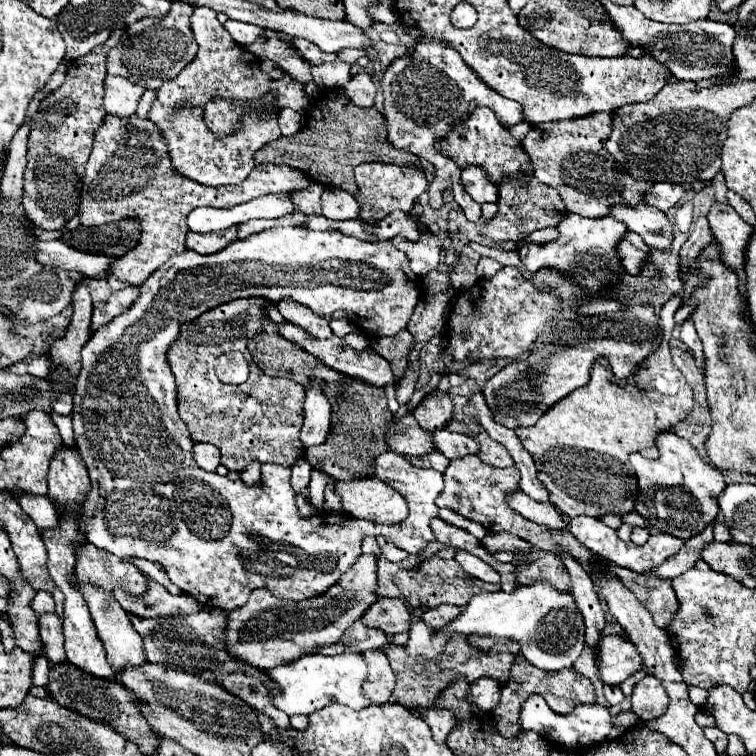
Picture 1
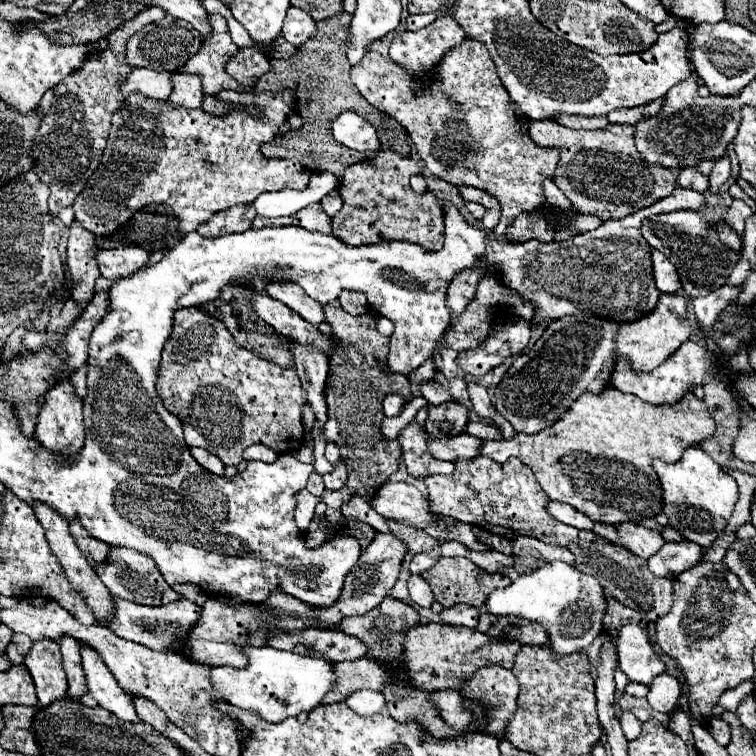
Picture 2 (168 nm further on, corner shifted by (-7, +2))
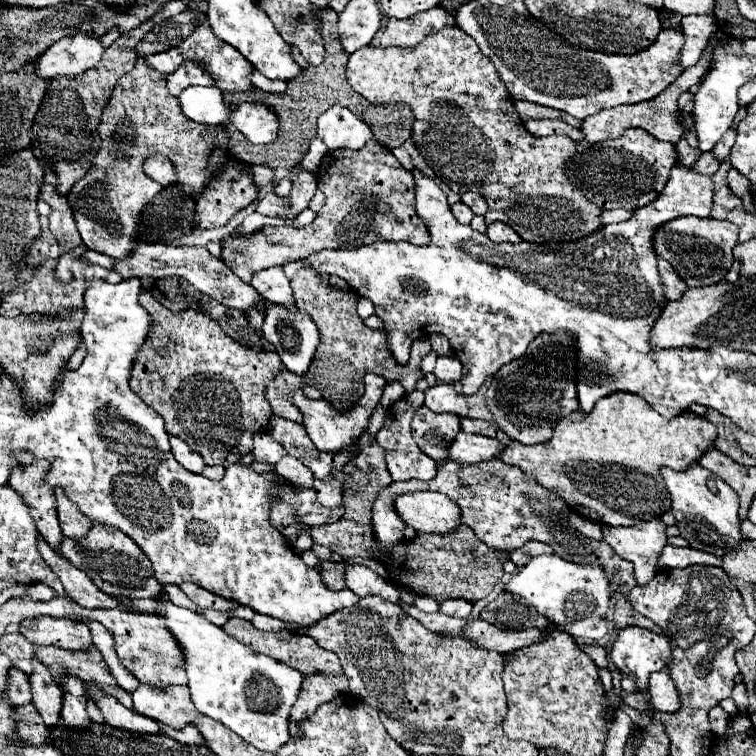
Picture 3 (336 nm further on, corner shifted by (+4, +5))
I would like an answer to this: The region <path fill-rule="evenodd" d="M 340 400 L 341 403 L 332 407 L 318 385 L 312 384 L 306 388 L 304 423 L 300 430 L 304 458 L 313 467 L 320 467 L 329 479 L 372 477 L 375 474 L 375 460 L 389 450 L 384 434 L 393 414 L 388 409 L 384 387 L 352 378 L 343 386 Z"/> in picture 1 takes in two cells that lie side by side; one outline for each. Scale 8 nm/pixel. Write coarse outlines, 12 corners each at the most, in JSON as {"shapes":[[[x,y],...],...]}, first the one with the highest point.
{"shapes":[[[352,378],[324,446],[304,458],[329,479],[372,477],[389,447],[384,387]],[[318,385],[306,388],[300,430],[306,451],[324,446],[332,406]]]}

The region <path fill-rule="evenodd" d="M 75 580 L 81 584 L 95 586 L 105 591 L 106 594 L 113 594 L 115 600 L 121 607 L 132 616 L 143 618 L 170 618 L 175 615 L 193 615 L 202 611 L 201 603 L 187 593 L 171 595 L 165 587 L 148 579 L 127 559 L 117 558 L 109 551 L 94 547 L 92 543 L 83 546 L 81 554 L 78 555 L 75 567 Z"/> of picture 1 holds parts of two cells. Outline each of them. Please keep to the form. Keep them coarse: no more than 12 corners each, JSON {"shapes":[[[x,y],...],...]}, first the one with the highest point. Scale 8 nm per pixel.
{"shapes":[[[89,542],[75,580],[106,594],[141,597],[148,578],[129,560]],[[148,579],[141,597],[113,591],[132,616],[170,618],[202,611],[187,593],[171,595]]]}

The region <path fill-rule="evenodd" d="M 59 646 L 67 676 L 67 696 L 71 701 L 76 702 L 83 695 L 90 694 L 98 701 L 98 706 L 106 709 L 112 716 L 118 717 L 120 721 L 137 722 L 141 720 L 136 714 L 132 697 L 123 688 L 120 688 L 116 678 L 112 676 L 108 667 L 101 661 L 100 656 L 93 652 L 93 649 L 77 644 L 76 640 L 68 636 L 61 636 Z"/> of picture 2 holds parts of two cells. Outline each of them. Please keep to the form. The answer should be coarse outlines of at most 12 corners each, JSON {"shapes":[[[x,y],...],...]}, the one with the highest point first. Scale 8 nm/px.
{"shapes":[[[61,636],[67,696],[76,702],[88,694],[80,647]],[[79,647],[88,694],[120,721],[140,721],[100,656]]]}

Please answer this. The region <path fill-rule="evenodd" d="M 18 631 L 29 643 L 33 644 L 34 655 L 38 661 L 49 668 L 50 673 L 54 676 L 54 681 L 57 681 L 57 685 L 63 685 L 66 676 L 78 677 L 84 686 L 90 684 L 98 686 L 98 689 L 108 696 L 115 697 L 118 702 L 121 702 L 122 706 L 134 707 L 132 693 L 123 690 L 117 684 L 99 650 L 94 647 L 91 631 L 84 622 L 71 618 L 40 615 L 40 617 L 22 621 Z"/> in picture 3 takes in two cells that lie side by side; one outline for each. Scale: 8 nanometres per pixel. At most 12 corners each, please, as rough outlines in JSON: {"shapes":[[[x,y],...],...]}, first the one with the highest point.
{"shapes":[[[40,615],[18,631],[33,647],[94,647],[87,625]],[[34,647],[34,655],[54,676],[98,686],[122,706],[133,708],[97,647],[73,652]]]}

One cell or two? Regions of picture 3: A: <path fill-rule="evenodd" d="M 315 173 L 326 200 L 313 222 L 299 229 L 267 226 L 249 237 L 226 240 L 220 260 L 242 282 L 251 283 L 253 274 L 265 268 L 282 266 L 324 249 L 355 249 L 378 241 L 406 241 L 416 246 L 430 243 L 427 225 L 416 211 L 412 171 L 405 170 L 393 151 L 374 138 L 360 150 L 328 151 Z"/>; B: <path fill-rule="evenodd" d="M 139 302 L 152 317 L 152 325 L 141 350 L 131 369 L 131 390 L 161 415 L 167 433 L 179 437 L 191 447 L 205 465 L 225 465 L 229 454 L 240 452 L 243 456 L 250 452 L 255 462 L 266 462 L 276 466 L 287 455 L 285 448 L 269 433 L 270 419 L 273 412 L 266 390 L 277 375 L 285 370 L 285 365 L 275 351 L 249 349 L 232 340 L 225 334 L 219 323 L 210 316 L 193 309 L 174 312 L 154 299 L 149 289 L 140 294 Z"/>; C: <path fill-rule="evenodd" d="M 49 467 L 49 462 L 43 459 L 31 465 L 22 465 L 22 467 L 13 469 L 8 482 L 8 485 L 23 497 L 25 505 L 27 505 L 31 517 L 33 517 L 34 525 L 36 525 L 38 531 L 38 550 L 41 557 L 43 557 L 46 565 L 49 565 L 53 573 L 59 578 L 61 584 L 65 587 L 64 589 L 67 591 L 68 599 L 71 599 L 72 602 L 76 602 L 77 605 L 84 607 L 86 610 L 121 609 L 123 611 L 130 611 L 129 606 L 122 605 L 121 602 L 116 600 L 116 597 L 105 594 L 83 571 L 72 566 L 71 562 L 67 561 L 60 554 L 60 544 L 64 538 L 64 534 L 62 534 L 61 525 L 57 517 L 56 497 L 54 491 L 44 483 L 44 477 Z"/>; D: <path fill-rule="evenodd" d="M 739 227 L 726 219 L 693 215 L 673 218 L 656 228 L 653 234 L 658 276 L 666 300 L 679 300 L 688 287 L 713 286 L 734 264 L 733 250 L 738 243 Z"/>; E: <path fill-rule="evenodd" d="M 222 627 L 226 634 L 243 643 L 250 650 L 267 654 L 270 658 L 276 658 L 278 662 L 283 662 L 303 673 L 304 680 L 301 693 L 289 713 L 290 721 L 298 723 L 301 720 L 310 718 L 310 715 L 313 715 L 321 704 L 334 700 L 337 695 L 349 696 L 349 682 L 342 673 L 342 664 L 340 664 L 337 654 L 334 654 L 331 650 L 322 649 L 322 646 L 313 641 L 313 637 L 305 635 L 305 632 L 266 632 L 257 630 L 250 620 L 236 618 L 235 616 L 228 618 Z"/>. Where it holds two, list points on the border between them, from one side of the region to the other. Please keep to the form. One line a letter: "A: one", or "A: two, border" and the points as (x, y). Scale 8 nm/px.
A: one
B: two, border (268, 433), (265, 430), (256, 433), (251, 439), (249, 451)
C: two, border (38, 535), (49, 546), (59, 552)
D: two, border (656, 257), (663, 257), (687, 287)
E: two, border (342, 673), (314, 672), (304, 675)

